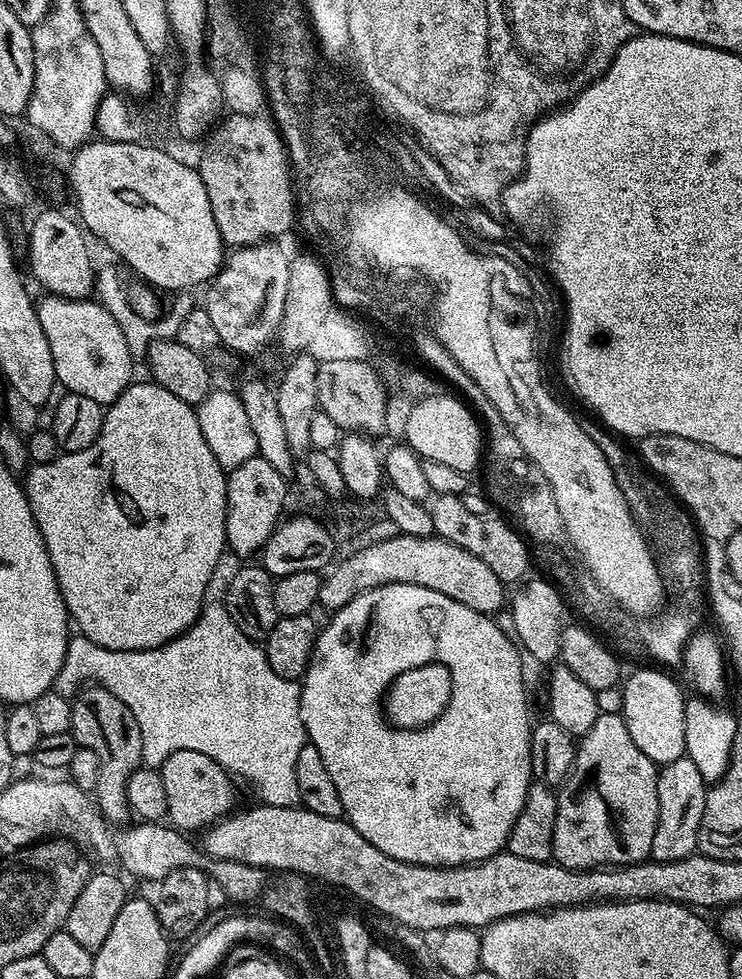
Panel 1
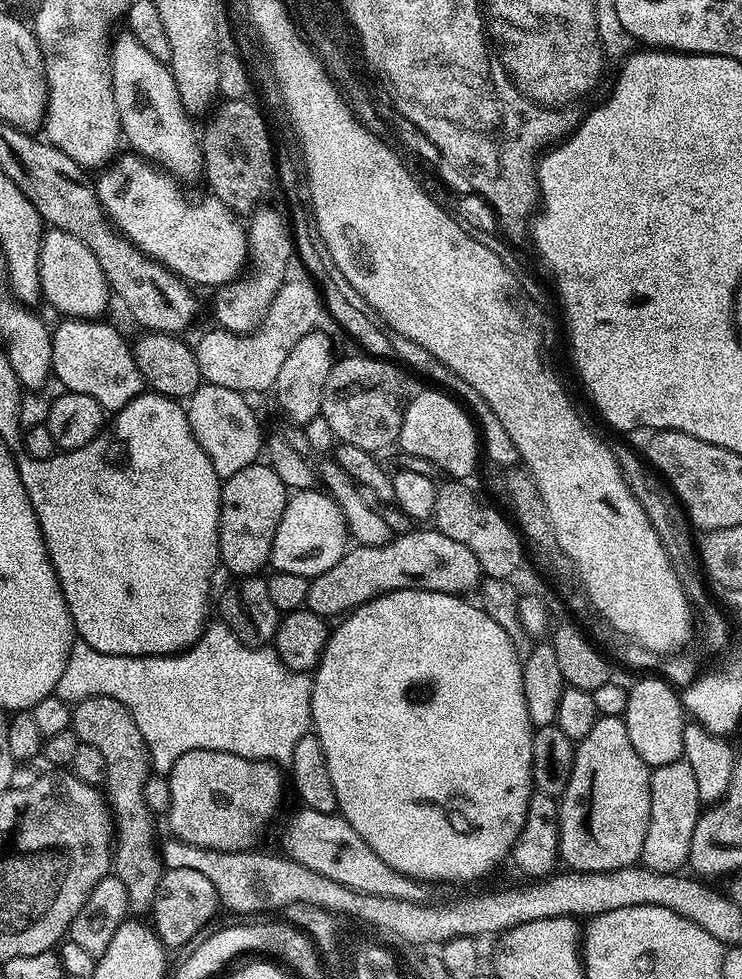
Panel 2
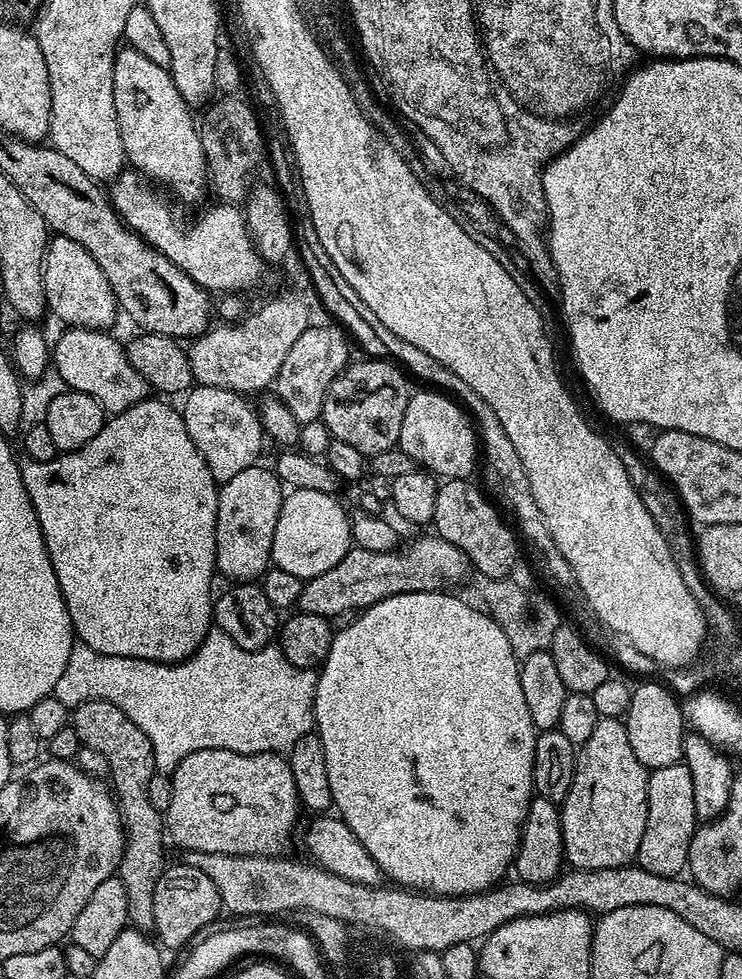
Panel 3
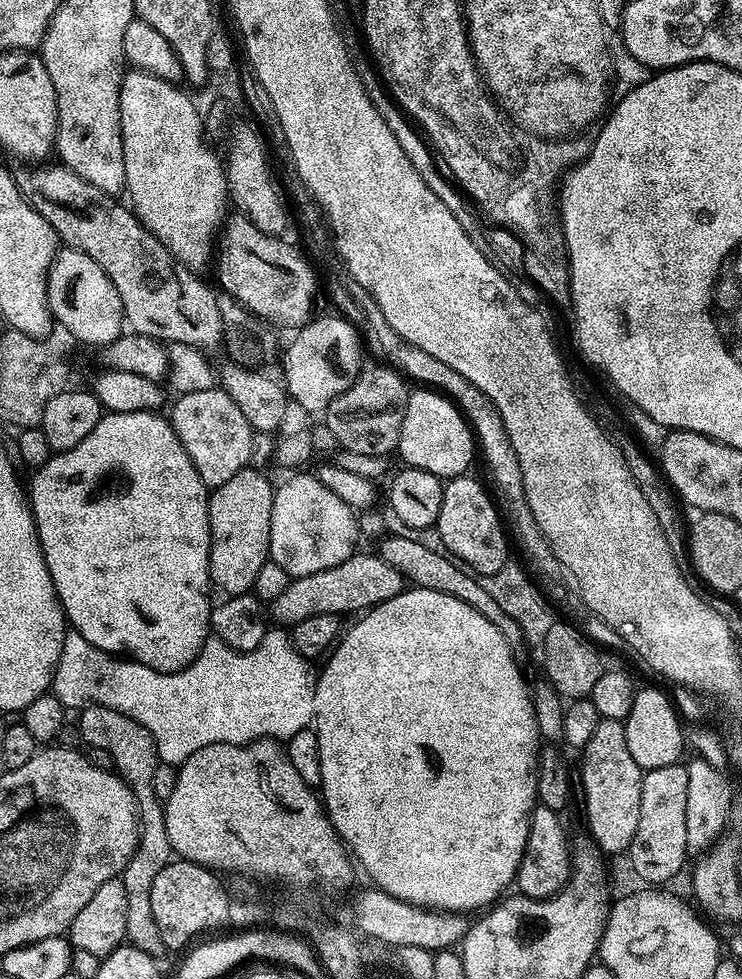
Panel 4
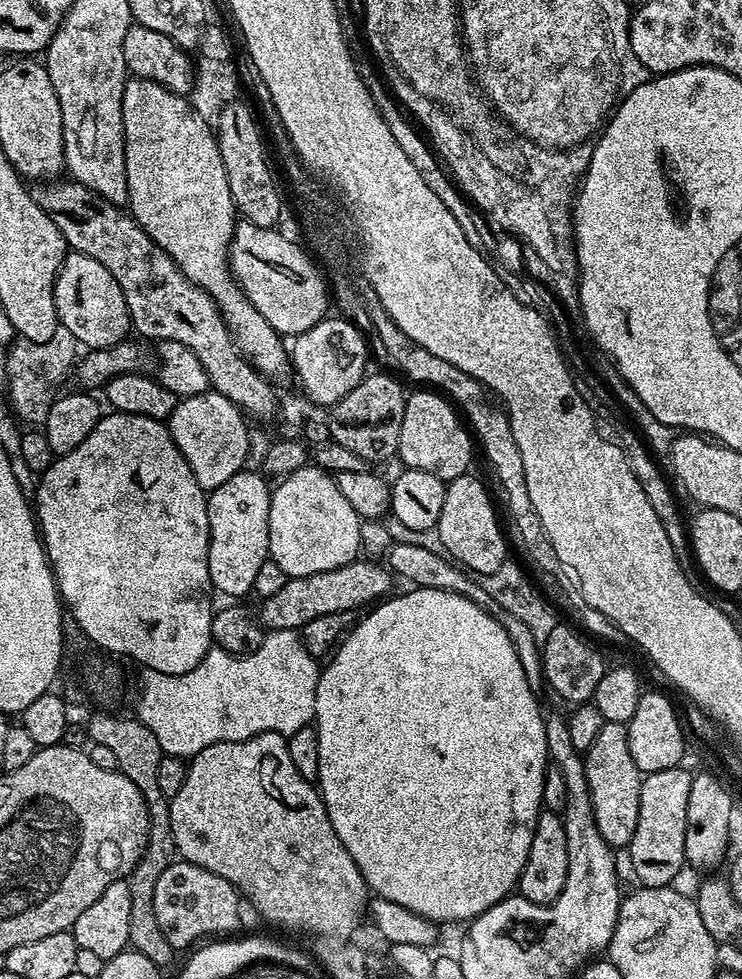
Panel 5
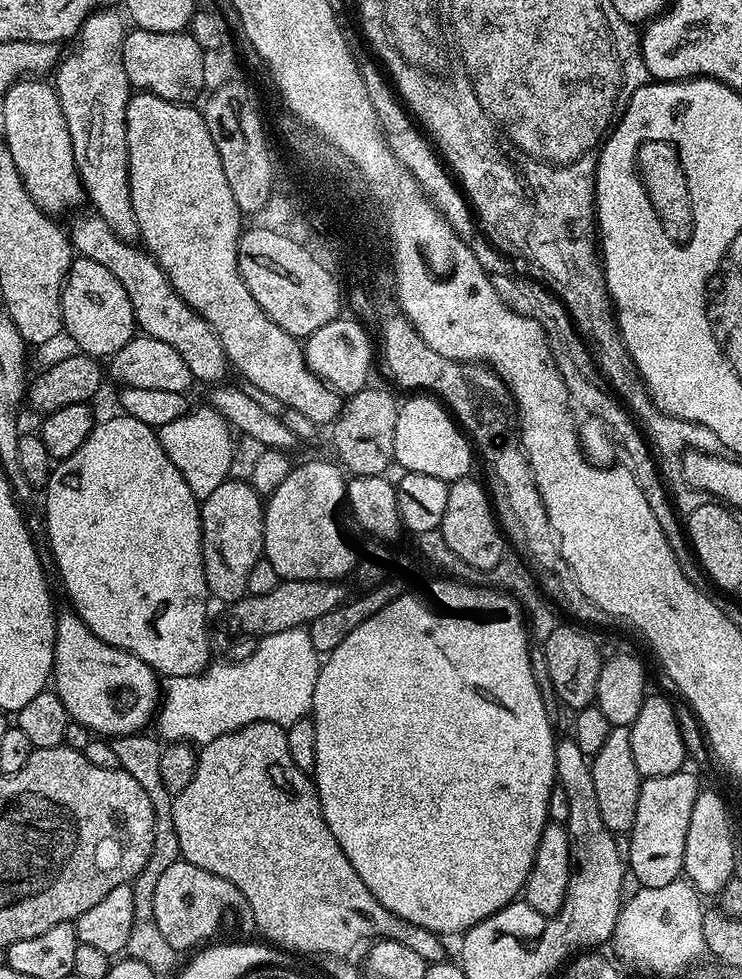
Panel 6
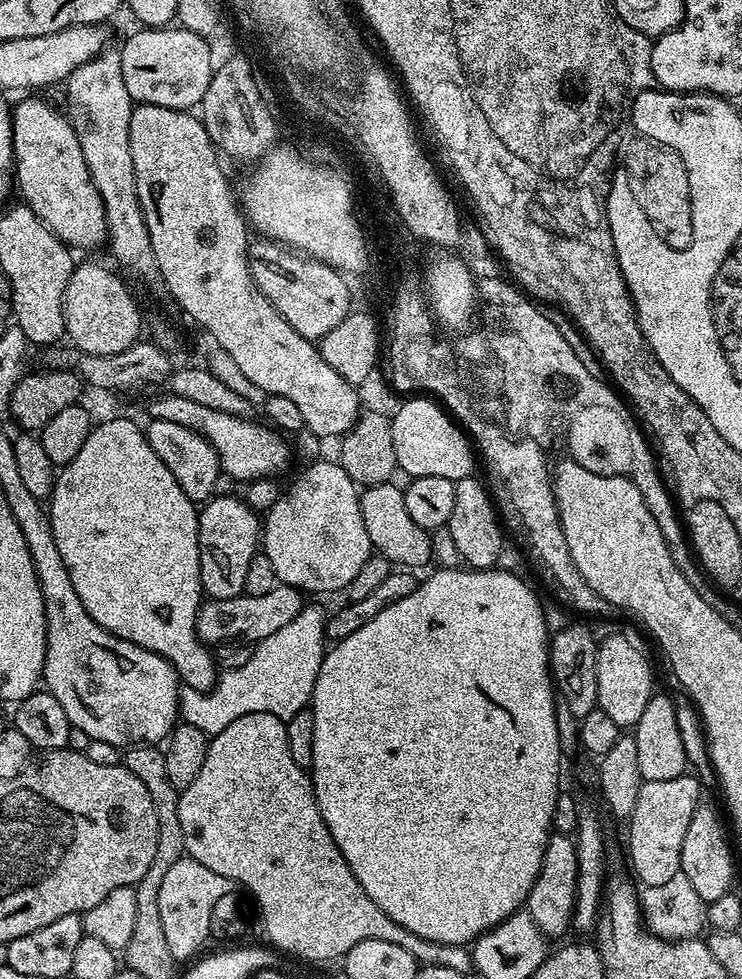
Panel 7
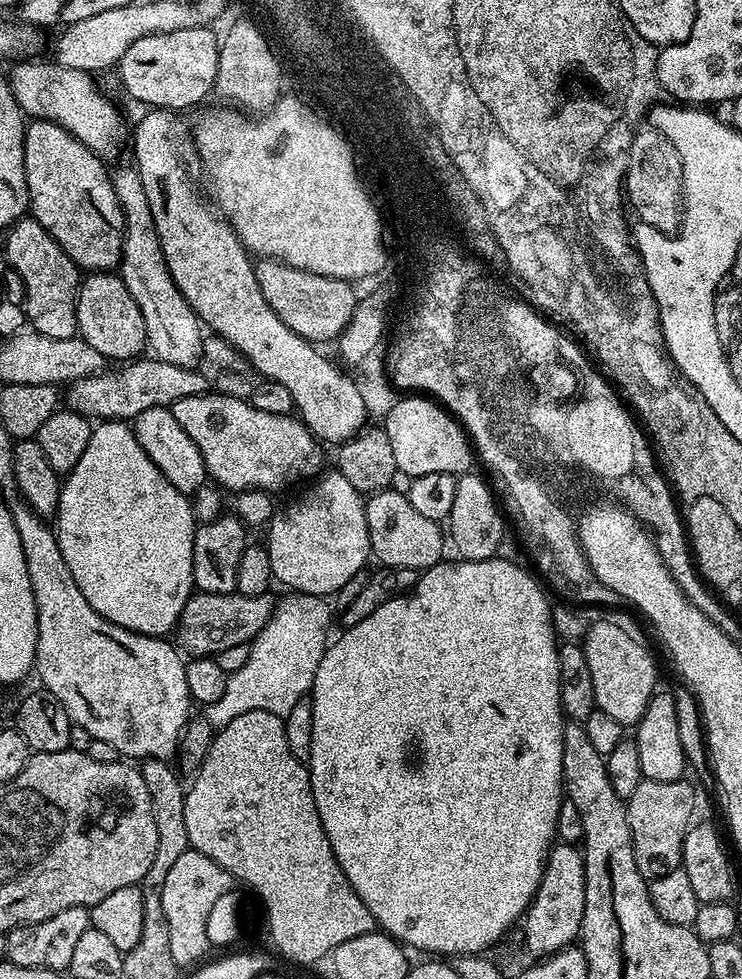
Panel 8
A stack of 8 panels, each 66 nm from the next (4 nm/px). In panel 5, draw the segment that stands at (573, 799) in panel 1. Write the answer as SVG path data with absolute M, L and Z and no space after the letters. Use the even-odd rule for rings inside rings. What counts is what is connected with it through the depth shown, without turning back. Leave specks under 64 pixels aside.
M606 722L594 738L594 743L583 753L586 782L590 786L590 798L594 802L594 822L602 830L602 838L613 850L627 849L634 838L634 826L638 826L638 798L642 773L634 766L630 754L628 725Z

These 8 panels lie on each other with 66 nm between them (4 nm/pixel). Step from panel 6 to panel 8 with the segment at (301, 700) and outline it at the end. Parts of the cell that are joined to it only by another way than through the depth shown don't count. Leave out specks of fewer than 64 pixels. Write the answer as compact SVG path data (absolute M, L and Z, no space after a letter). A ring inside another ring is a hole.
M288 594L284 601L275 605L272 617L255 640L251 641L250 658L246 658L246 666L242 670L231 673L226 682L226 694L218 698L218 702L207 705L206 713L216 730L225 728L238 714L246 714L246 710L266 710L275 716L285 716L298 706L298 702L311 693L314 674L318 670L318 662L322 662L324 650L330 643L328 627L332 624L333 609L329 601L322 596Z

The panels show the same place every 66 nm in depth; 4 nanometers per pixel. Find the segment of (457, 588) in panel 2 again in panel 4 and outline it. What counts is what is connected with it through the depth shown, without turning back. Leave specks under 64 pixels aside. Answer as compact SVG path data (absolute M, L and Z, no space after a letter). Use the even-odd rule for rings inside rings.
M360 550L329 569L293 578L278 602L281 620L279 623L291 626L302 622L302 618L314 618L314 614L339 617L343 617L344 612L360 614L394 598L398 593L405 591L405 588L406 579L399 570L390 566L389 562L384 562L377 554L367 556Z

